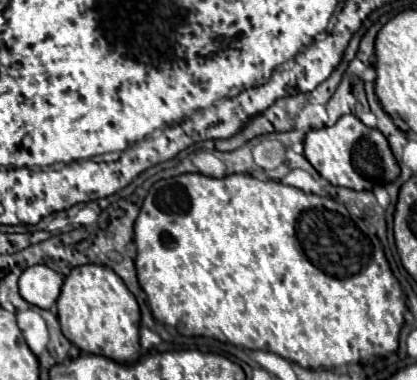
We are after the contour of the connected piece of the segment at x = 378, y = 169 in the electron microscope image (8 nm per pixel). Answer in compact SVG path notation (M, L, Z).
M341 116L333 126L311 130L305 136L305 158L333 186L355 192L373 190L377 184L391 184L399 178L401 168L389 150L389 142L377 128L367 128L357 116Z

